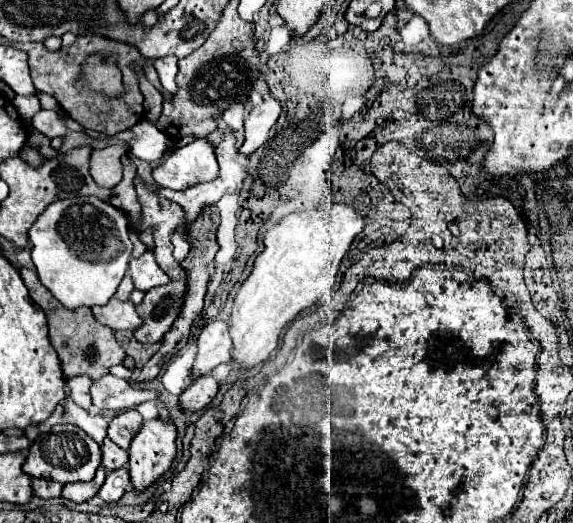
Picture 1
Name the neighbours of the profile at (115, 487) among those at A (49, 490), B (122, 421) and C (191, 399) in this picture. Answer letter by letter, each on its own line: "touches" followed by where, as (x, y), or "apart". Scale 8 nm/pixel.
A: apart
B: apart
C: apart

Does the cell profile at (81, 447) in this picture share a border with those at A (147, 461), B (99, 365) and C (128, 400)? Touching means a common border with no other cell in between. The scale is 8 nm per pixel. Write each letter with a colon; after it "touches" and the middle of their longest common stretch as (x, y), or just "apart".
A: apart
B: apart
C: apart

